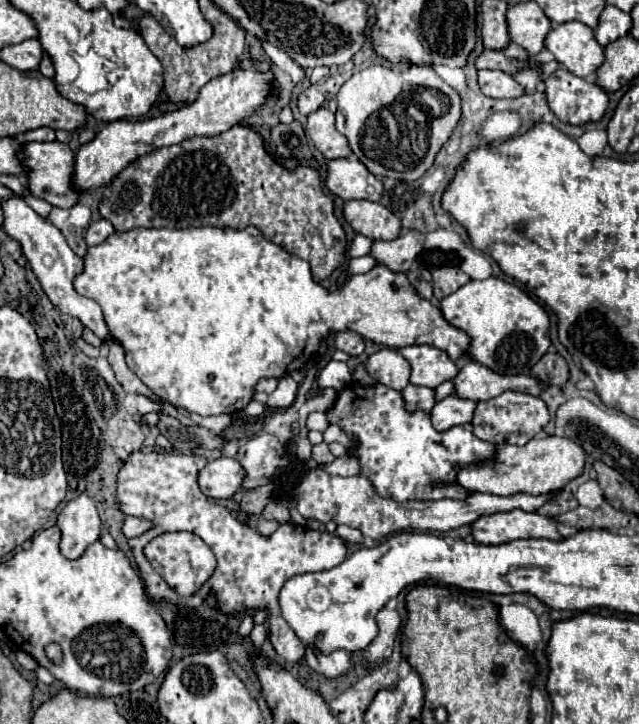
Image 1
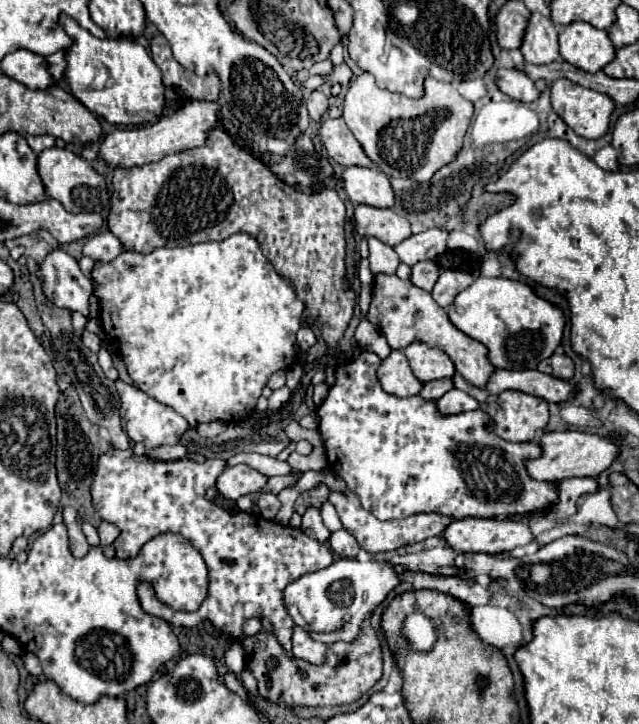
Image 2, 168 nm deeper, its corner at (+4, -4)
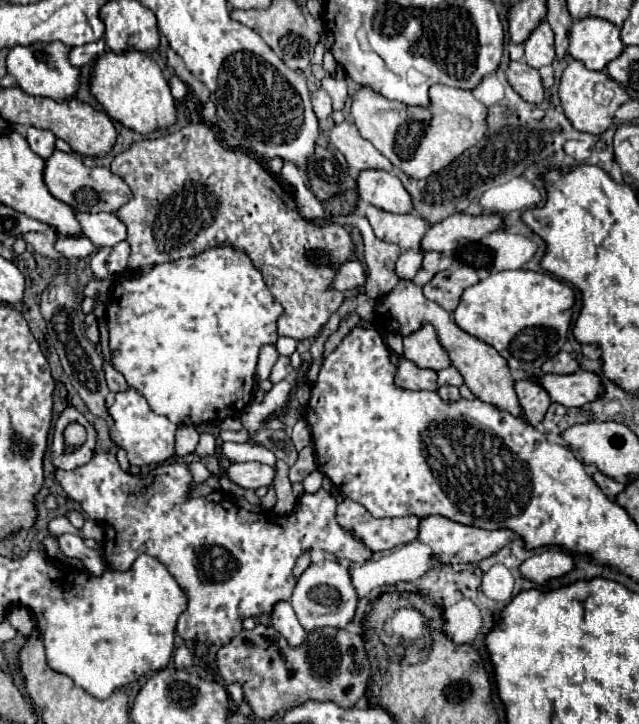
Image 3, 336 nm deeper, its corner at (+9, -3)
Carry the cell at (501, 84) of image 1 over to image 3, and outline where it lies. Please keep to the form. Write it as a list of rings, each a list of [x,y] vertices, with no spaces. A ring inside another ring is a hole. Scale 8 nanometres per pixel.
[[[510,62],[506,68],[508,84],[522,96],[522,100],[538,104],[544,100],[542,80],[536,68],[528,66],[526,62]]]

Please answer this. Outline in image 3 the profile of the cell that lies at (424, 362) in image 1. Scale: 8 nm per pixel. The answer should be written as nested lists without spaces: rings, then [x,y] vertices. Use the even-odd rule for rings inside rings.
[[[424,324],[418,332],[404,338],[404,358],[418,368],[430,368],[436,372],[450,366],[450,358],[436,340],[436,332],[430,324]]]

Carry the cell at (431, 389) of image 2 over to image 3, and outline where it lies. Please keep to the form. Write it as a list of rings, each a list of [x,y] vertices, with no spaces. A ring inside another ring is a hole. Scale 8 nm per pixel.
[[[448,366],[438,372],[438,386],[462,386],[460,372],[454,366]]]

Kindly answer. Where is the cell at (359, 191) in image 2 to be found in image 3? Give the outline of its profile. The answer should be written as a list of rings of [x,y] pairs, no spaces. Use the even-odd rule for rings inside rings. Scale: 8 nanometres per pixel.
[[[362,170],[356,178],[358,196],[392,214],[406,214],[412,210],[412,200],[400,180],[384,170]]]

